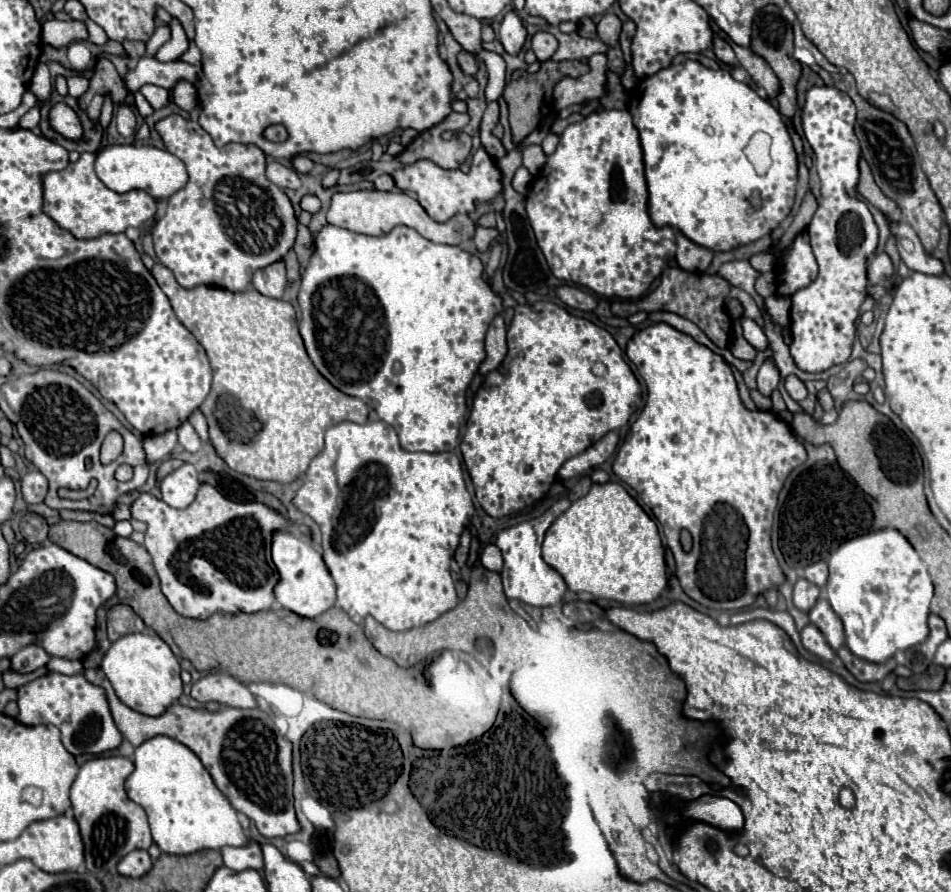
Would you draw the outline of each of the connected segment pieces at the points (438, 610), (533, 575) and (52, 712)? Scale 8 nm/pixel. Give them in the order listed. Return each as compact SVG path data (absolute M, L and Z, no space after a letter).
M339 422L335 426L331 426L325 432L325 450L311 462L309 470L305 472L303 478L303 486L299 488L299 492L293 498L293 506L301 512L305 512L307 516L311 516L323 534L321 540L321 550L323 550L323 562L327 566L327 570L331 572L335 584L337 584L337 606L341 610L345 610L351 618L365 618L365 616L373 616L377 622L381 622L385 628L395 630L395 632L403 632L409 628L417 628L417 626L425 626L433 620L437 620L441 614L453 610L459 602L457 592L455 592L455 584L449 572L449 564L451 558L455 554L455 548L459 544L459 536L463 532L463 528L469 524L471 516L473 516L473 502L471 496L465 488L465 478L463 478L463 470L461 470L461 462L453 452L441 452L441 454L427 454L427 452L407 452L401 448L397 432L393 430L393 426L385 424L385 422L365 422L365 424L355 424L355 422Z
M561 498L539 518L515 524L515 526L499 532L495 544L503 554L501 578L503 578L503 588L505 588L507 598L515 598L515 600L521 600L521 602L537 606L537 608L545 608L545 606L553 606L553 604L561 602L563 594L567 592L567 584L561 578L561 574L541 558L541 544L543 544L543 536L545 536L547 528L553 524L553 520L561 512L567 510L567 506L569 506L569 500Z
M47 672L41 678L17 688L19 716L17 720L25 726L53 724L61 730L63 746L73 756L79 754L101 754L115 750L121 744L121 732L117 730L113 716L109 714L107 692L101 686L91 684L85 674L65 676L59 672Z

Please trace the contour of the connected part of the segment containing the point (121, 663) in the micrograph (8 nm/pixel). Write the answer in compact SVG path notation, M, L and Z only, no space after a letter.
M151 632L127 634L113 642L99 668L109 678L121 702L145 716L161 716L183 694L183 682L179 676L181 666L175 654L159 636Z

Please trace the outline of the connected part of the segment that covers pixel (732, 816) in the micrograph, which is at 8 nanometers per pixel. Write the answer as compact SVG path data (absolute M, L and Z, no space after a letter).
M703 796L699 800L683 804L681 812L683 812L683 818L703 820L723 830L741 830L743 826L743 814L739 806L727 798Z

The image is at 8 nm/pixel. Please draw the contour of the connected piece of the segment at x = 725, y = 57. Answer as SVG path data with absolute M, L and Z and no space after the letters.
M715 36L713 40L715 40L715 42L713 42L713 52L715 52L717 60L723 62L723 64L727 64L727 66L735 66L737 60L735 60L735 54L733 54L731 46L729 46L725 40L717 38L717 36Z

